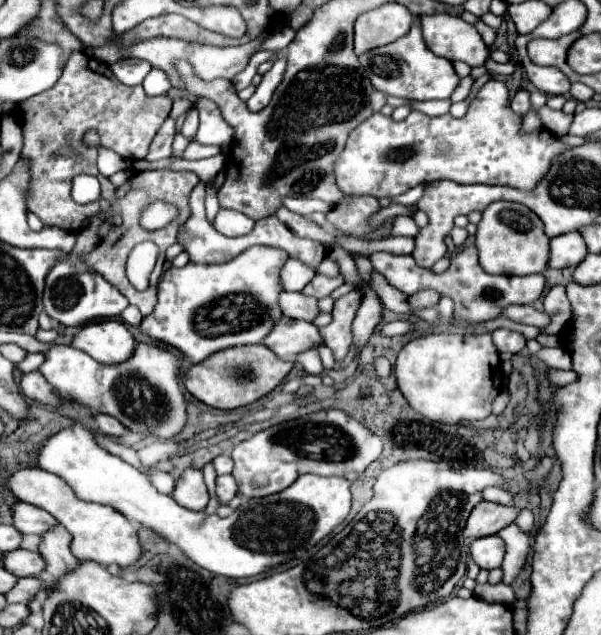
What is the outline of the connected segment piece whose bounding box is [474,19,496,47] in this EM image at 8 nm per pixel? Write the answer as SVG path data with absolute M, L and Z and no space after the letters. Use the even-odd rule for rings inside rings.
M476 19L476 23L474 23L474 27L478 29L478 33L482 35L482 39L484 39L484 43L488 45L488 47L492 47L492 43L496 41L496 31L492 29L492 27L488 27L486 23L482 23L480 19Z

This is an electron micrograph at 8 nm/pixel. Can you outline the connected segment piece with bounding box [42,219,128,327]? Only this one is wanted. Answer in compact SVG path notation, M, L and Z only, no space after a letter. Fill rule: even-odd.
M88 219L86 223L76 233L76 245L74 245L70 257L66 261L56 263L50 269L46 285L44 285L44 295L42 295L44 311L66 327L82 327L94 319L118 317L128 307L128 299L118 289L114 289L102 275L96 275L96 271L88 271L88 267L84 267L84 263L80 261L80 257L84 253L92 251L92 247L96 247L96 243L98 243L98 235L96 235L98 227L92 227L90 223L100 223L100 219Z

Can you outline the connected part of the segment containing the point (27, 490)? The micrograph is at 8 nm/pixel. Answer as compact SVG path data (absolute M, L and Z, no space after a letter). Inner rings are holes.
M22 467L6 479L6 487L16 499L46 509L60 525L68 529L68 533L72 535L70 551L76 559L92 559L102 565L116 563L120 567L128 567L138 559L140 543L136 527L122 513L118 513L108 505L78 499L72 487L62 477L38 467Z

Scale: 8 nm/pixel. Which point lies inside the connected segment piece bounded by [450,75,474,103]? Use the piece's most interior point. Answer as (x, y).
(463, 89)

